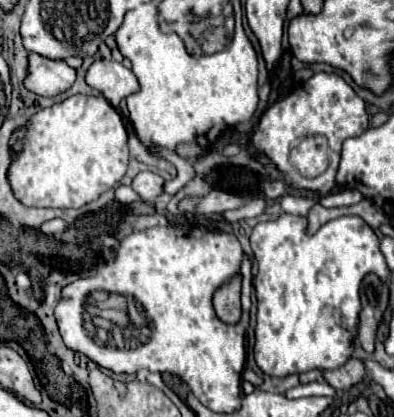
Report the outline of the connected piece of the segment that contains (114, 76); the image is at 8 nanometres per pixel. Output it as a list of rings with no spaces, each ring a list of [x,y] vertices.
[[[97,59],[87,69],[85,81],[93,89],[101,91],[113,107],[119,107],[121,99],[125,99],[127,95],[131,95],[139,89],[137,77],[131,73],[131,69],[123,67],[117,61],[111,61],[111,59]]]

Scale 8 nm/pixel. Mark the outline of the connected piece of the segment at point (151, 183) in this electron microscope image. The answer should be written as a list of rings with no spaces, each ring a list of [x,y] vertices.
[[[143,171],[133,179],[131,187],[143,201],[153,201],[155,195],[163,193],[163,179],[151,171]]]

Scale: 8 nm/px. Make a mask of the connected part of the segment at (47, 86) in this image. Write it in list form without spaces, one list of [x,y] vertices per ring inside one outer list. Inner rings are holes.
[[[29,53],[27,63],[29,67],[23,85],[35,95],[55,97],[67,91],[75,81],[75,69],[71,69],[65,61],[45,59],[37,53]]]

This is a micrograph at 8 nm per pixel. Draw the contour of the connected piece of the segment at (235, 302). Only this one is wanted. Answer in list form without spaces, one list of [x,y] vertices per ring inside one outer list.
[[[241,273],[233,275],[227,283],[219,285],[213,293],[213,309],[219,321],[237,323],[241,319]]]

